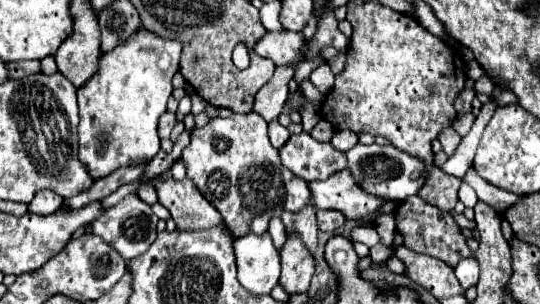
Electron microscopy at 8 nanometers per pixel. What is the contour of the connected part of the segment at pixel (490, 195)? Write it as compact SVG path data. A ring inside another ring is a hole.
M470 169L464 177L464 181L478 193L478 199L480 201L486 201L488 205L492 205L496 211L506 211L510 205L514 205L520 197L514 195L514 193L506 193L494 185L490 185L488 181L482 181L480 175L476 175L474 169Z

